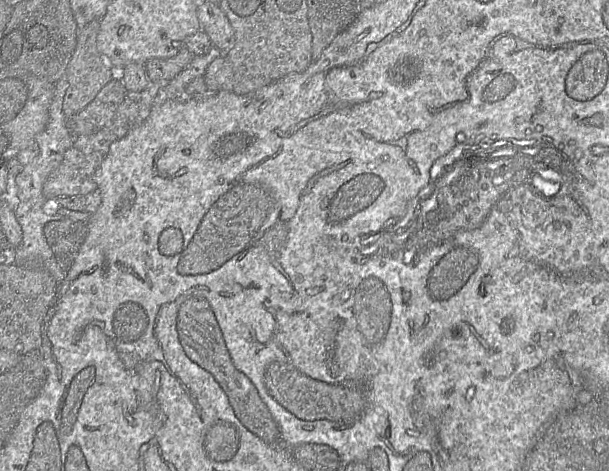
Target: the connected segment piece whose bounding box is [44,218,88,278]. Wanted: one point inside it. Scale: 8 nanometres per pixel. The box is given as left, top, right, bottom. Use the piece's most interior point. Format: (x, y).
(65, 237)

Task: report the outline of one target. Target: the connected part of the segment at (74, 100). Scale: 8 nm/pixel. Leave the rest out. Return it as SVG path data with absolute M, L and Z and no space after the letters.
M94 19L82 29L77 29L78 40L76 49L64 74L69 83L63 101L63 112L67 119L74 117L84 109L116 74L116 69L110 62L110 59L103 55L97 47L100 21L100 19Z

